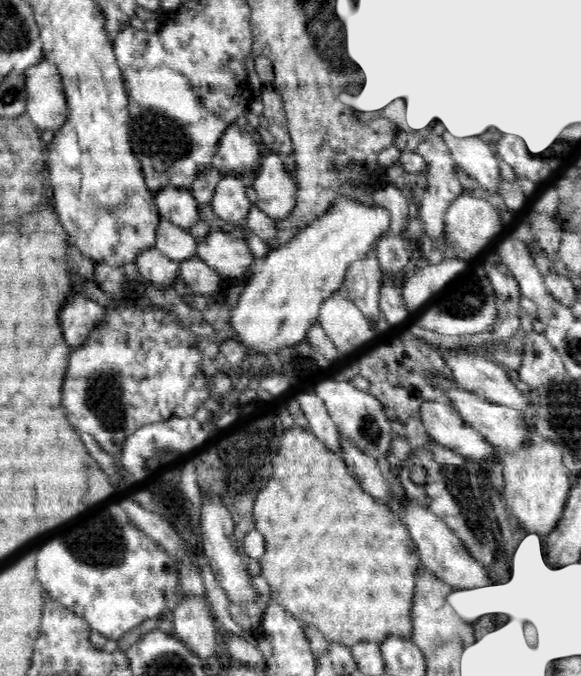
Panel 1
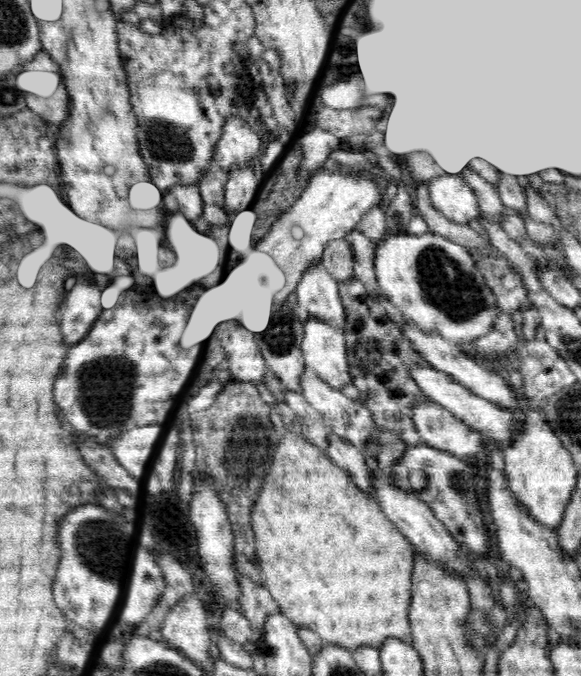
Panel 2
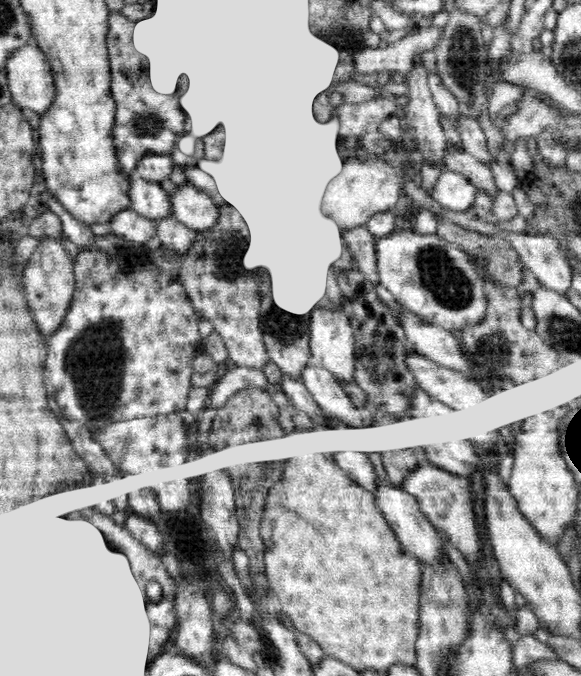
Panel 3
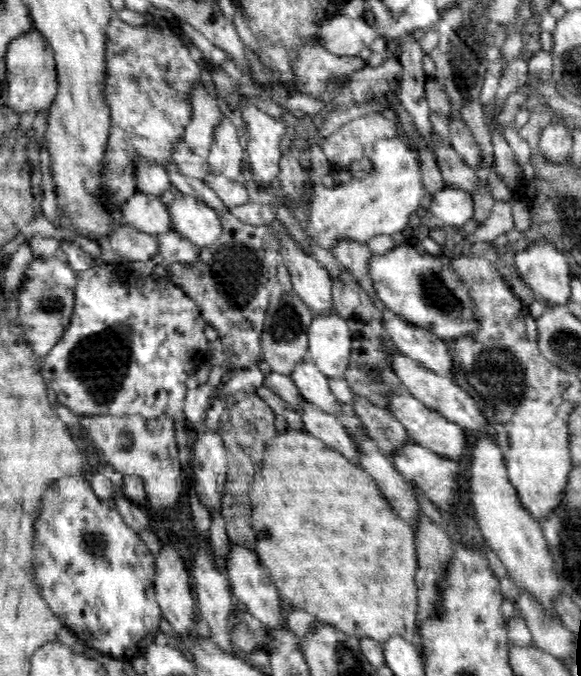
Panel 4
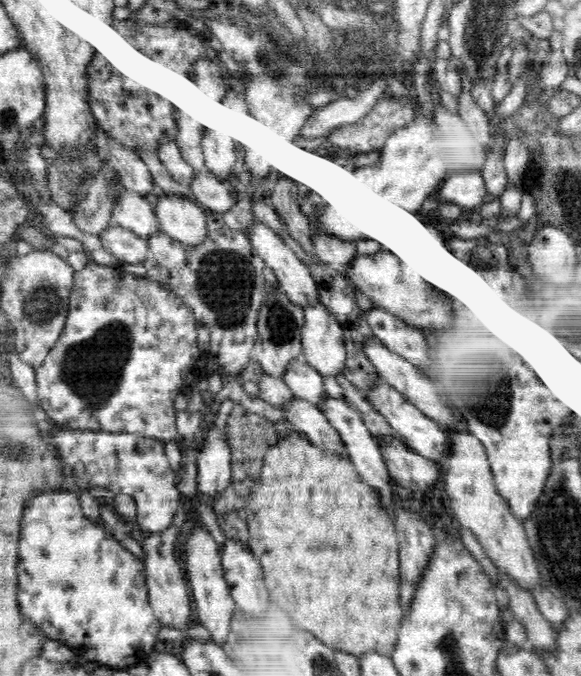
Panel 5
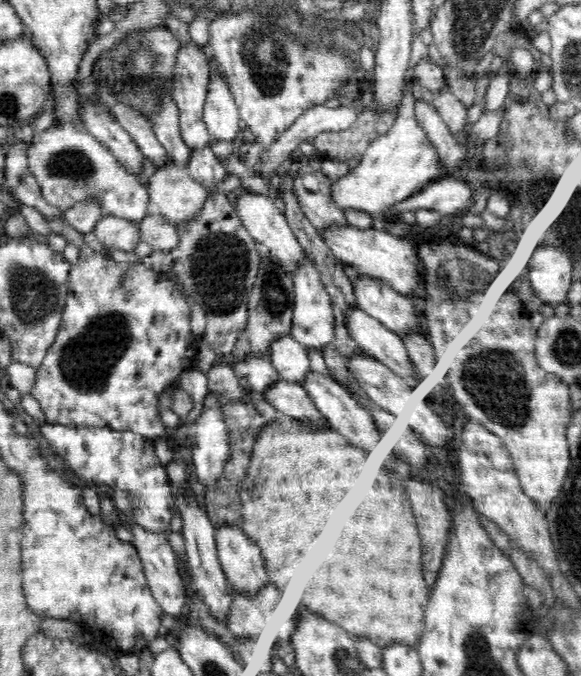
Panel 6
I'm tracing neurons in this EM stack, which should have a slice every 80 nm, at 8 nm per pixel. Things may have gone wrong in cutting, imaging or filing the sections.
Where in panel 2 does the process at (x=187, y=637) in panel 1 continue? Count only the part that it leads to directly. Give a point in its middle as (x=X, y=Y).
(x=186, y=631)

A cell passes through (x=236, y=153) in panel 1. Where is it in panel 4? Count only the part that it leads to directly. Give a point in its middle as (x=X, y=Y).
(x=206, y=113)

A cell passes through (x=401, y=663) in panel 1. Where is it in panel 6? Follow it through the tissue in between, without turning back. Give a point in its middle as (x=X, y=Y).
(x=402, y=663)

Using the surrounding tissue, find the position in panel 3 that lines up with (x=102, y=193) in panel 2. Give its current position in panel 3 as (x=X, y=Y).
(x=77, y=174)

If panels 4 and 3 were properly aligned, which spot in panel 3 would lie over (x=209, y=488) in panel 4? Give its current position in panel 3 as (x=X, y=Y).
(x=218, y=502)

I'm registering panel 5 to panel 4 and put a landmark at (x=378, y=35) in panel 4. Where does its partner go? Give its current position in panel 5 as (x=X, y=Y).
(x=396, y=28)

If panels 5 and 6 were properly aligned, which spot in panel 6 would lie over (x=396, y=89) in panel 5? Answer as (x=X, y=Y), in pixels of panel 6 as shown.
(x=380, y=94)

